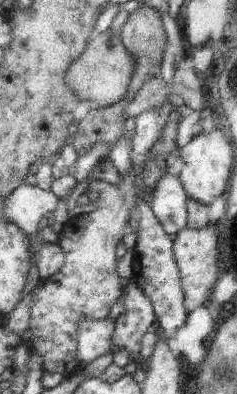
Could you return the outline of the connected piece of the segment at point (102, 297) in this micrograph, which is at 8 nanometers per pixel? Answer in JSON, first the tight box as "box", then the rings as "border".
{"box":[28,166,139,378],"border":[[[133,166],[129,168],[127,176],[119,174],[117,184],[111,185],[98,179],[90,182],[85,194],[89,198],[89,204],[96,207],[95,210],[77,218],[69,218],[58,234],[58,246],[63,250],[63,256],[65,256],[63,267],[55,276],[39,284],[39,290],[35,288],[31,318],[29,318],[29,332],[33,332],[33,342],[29,343],[28,346],[35,349],[35,352],[41,356],[43,371],[59,373],[65,378],[79,372],[76,348],[76,331],[79,320],[81,318],[107,319],[113,304],[121,298],[121,294],[126,290],[122,284],[124,278],[118,276],[116,272],[116,265],[118,264],[116,249],[119,242],[123,241],[128,233],[128,229],[130,229],[130,215],[133,209],[135,210],[137,194],[139,194],[135,182],[137,182],[137,172],[133,170]]]}

